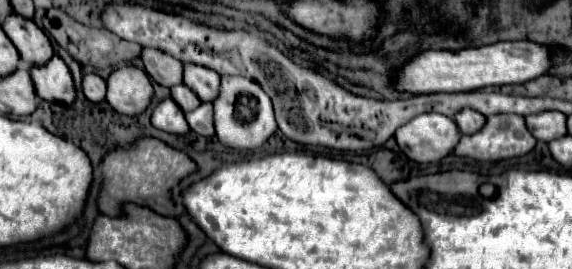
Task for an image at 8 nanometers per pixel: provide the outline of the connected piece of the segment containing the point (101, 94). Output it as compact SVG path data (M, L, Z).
M86 73L82 79L82 91L90 101L98 103L106 97L106 81L96 73Z

